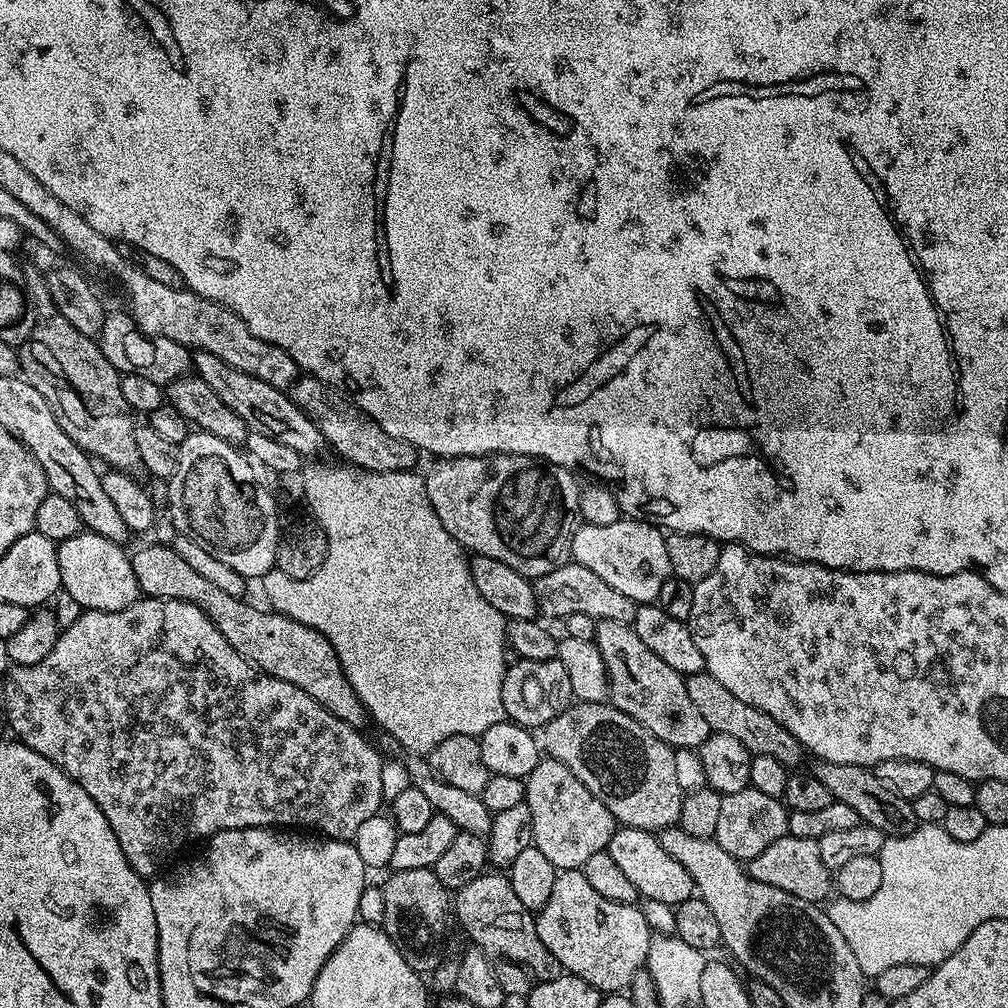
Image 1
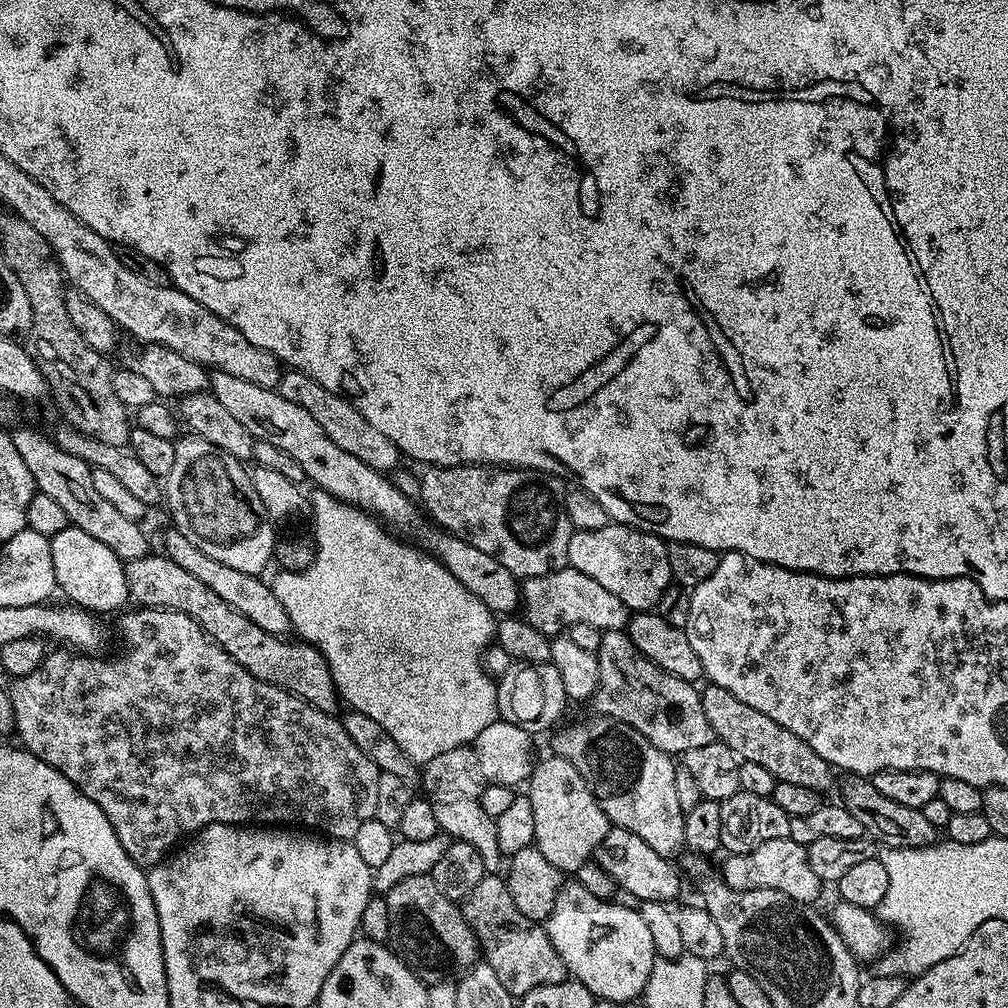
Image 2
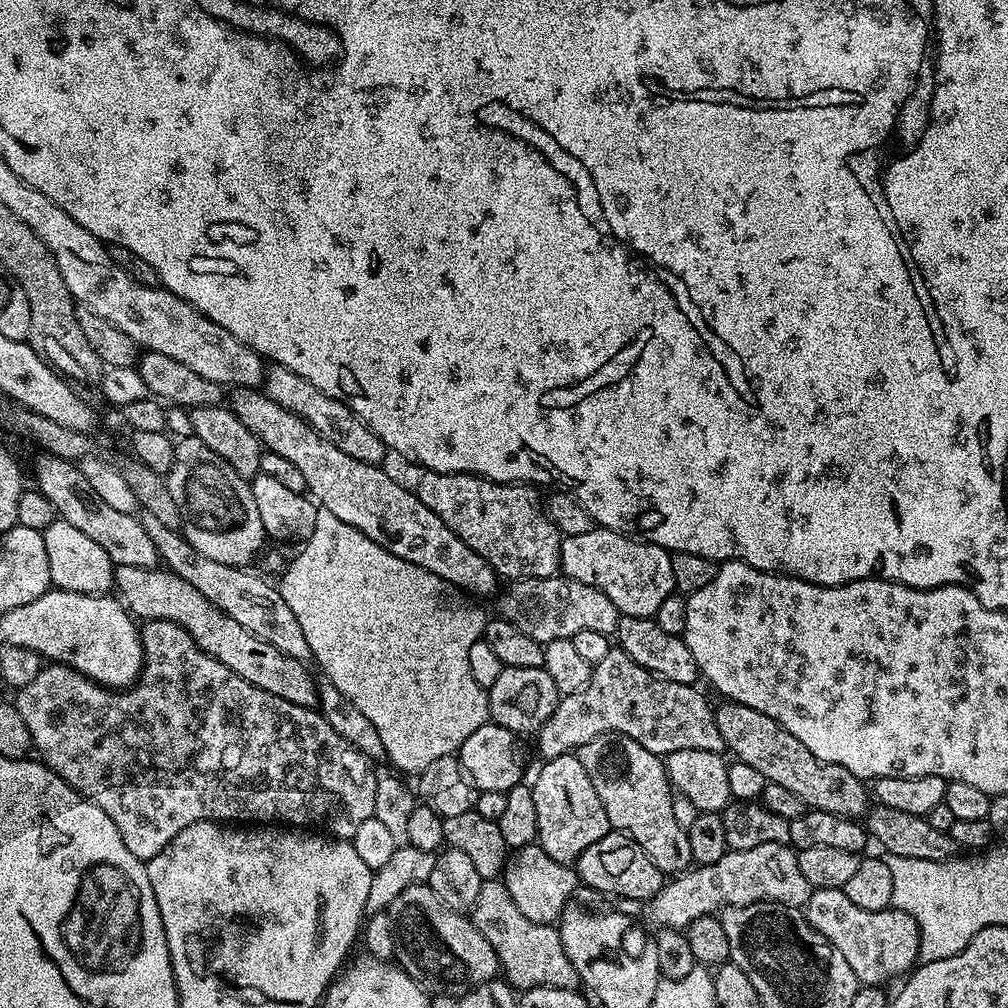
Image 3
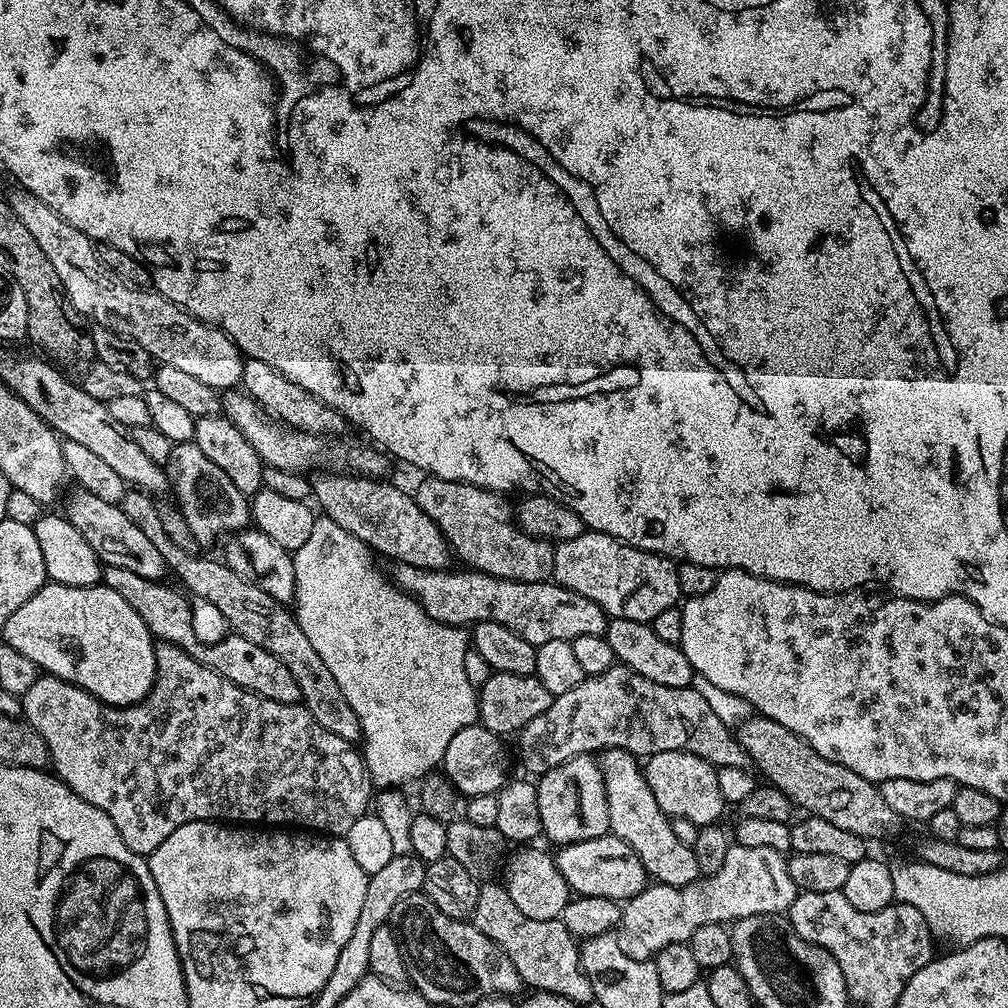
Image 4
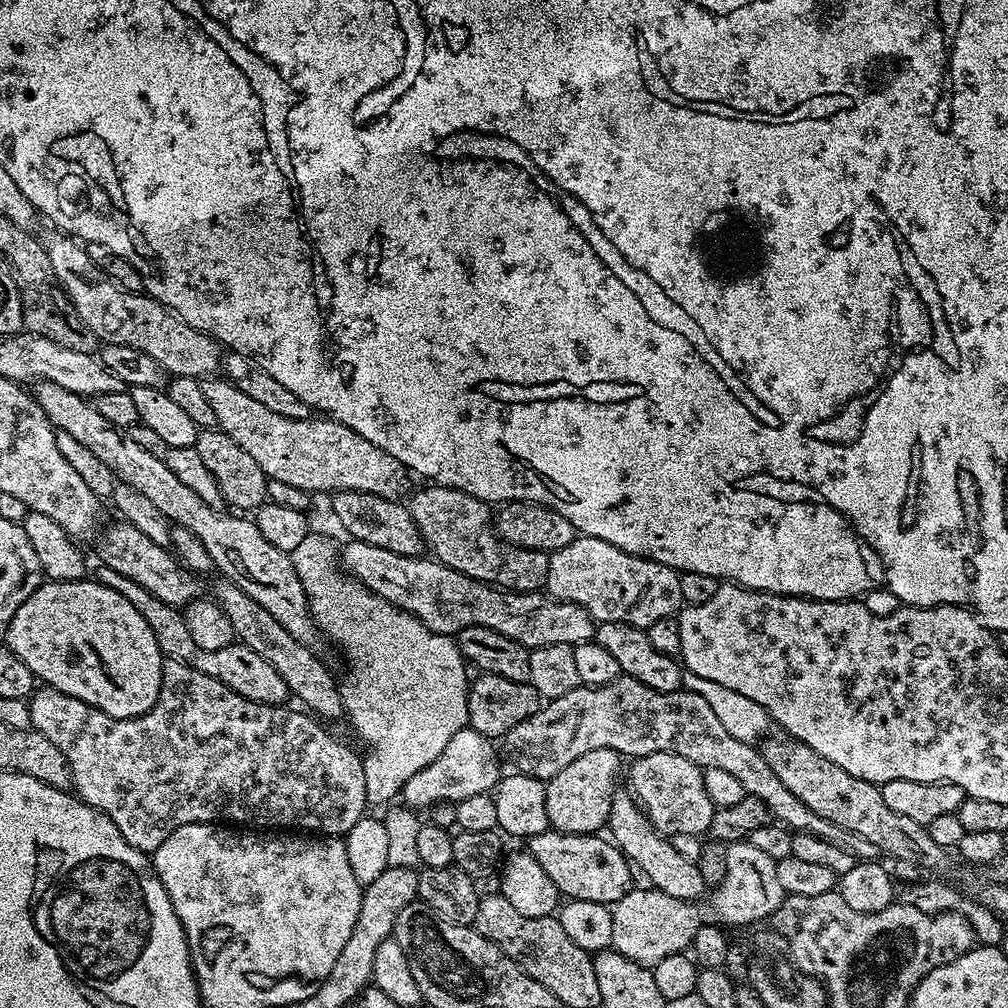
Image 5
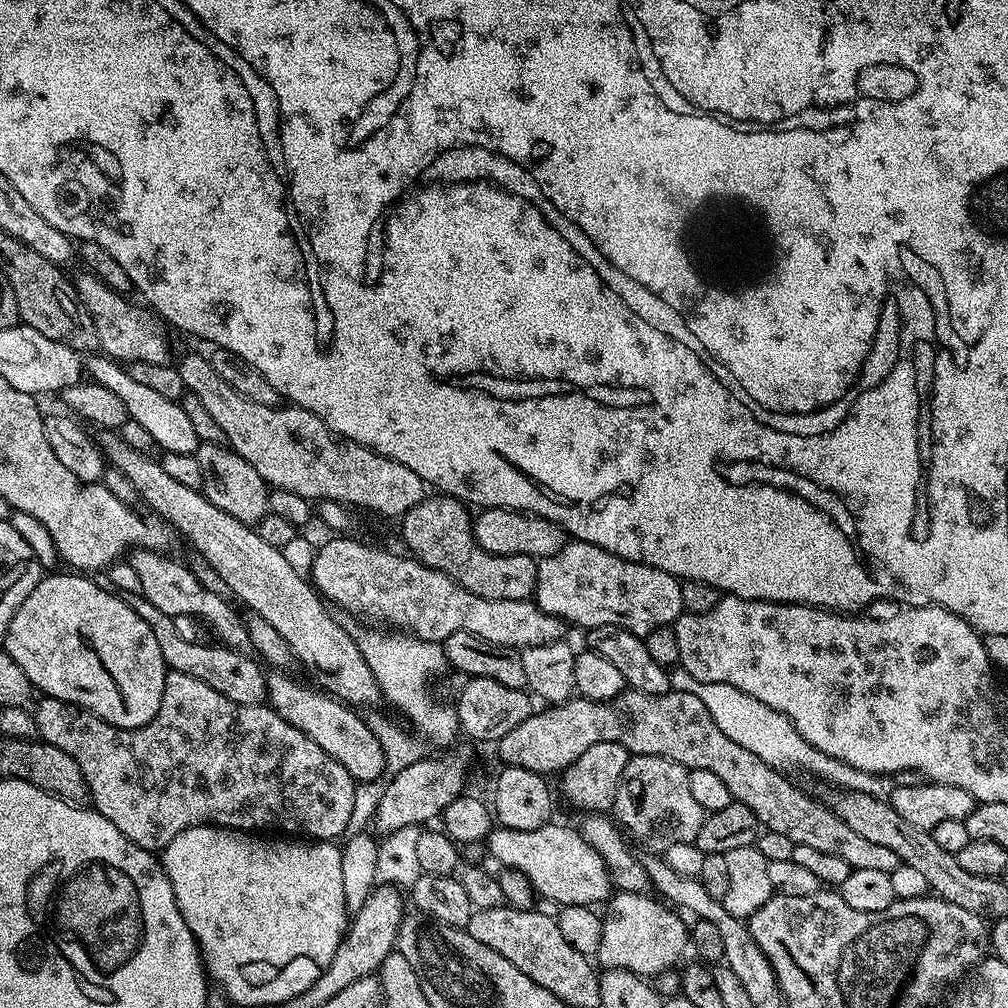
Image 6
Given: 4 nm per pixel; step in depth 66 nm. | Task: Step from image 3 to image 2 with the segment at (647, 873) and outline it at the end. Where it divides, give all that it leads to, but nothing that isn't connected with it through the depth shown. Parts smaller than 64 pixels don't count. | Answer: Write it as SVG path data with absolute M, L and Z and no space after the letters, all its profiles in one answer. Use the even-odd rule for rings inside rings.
M609 827L606 838L602 838L595 850L594 862L609 875L620 892L629 892L633 901L649 900L667 905L680 892L681 873L677 865L669 857L650 850L638 834L630 834L625 828Z

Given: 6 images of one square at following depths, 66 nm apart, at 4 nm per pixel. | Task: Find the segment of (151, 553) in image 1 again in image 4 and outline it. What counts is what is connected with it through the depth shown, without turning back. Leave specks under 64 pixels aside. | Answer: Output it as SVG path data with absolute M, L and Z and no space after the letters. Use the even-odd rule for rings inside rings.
M122 566L105 567L102 572L102 583L105 588L114 590L114 594L119 594L126 602L130 602L130 606L134 606L138 618L146 622L146 626L157 641L177 644L198 662L230 678L230 682L234 682L239 688L250 690L262 698L270 698L283 704L301 703L298 682L294 680L294 674L290 674L290 670L282 666L282 662L278 662L274 654L262 650L262 646L254 646L254 642L235 634L227 634L228 636L222 637L217 644L199 644L196 641L196 628L192 625L189 597L179 587L171 588L168 582L141 578L139 574L134 574L130 570L122 570Z

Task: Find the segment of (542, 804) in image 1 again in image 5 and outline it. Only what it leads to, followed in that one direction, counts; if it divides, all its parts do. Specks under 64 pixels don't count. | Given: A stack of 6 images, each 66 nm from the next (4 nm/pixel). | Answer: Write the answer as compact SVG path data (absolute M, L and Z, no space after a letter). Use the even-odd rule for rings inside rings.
M603 748L590 750L582 754L582 758L574 758L566 770L558 770L558 774L554 774L554 778L544 785L549 825L555 831L579 836L599 833L607 825L612 798L618 791L616 775L620 772L620 763L620 753Z

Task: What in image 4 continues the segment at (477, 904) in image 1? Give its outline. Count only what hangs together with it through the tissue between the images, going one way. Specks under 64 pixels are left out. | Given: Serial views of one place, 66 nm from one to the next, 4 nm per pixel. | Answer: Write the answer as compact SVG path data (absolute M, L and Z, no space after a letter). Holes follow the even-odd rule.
M498 882L481 883L478 890L478 906L474 906L470 920L476 929L490 942L494 942L514 962L514 970L518 970L521 981L529 984L529 989L537 992L558 994L562 998L570 998L577 1006L592 1004L592 983L586 978L584 967L580 965L580 944L572 936L562 919L539 921L526 918L514 901L510 898L505 885Z

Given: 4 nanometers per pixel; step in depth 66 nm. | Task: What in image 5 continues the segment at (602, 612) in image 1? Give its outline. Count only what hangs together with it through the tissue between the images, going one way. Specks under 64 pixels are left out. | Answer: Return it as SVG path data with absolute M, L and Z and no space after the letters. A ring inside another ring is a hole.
M349 539L347 543L342 548L342 568L345 573L362 581L374 595L386 598L386 602L417 616L430 630L443 636L455 637L463 628L486 626L490 630L498 630L498 634L506 634L506 638L514 638L514 642L531 650L559 644L587 644L596 635L597 621L592 619L586 609L565 600L556 600L543 591L506 592L502 588L493 588L491 584L478 582L466 574L458 574L458 570L450 570L435 558L424 560L423 555L394 554L394 550L382 550L382 546L374 546L361 540Z

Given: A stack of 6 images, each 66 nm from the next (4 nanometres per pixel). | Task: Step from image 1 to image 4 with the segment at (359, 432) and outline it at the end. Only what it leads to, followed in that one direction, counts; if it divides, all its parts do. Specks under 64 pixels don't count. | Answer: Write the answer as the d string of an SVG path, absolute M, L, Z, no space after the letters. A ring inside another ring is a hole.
M245 359L242 370L242 388L250 398L254 398L254 402L261 404L269 414L276 417L281 424L287 424L289 428L297 428L299 432L309 432L315 436L329 438L340 438L344 431L349 431L348 421L342 414L338 414L338 410L314 398L310 390L302 390L302 386L290 382L290 378L274 370L274 366L266 366L266 362Z

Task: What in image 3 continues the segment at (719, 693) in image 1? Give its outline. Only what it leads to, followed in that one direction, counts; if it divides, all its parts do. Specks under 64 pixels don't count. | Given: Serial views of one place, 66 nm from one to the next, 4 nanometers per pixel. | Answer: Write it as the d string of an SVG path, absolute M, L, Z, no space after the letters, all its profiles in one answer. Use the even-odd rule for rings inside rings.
M731 702L721 705L715 709L714 715L725 749L729 753L732 751L736 760L746 762L746 766L754 766L765 782L782 786L790 790L790 794L798 794L805 806L818 812L860 818L869 811L869 789L865 781L850 774L850 770L837 764L824 764L814 758L814 754L810 754L810 750L806 750L790 730L774 722L774 718L766 718L762 710L750 710L750 706Z

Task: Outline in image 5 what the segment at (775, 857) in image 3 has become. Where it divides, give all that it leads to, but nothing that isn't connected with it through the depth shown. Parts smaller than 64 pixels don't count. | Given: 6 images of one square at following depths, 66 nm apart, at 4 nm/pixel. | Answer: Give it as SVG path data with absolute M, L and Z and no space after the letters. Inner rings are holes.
M732 842L728 844L728 857L726 858L726 878L722 878L722 882L715 885L711 889L712 901L709 904L705 902L696 903L690 900L683 900L682 898L670 898L670 894L662 894L658 889L651 886L640 886L633 887L632 891L626 893L618 903L611 905L611 911L613 916L613 940L611 947L615 951L621 952L627 960L633 960L639 964L645 966L656 965L660 959L666 958L667 955L678 955L683 953L685 950L691 949L692 947L692 936L698 934L698 930L706 923L719 924L721 926L729 926L728 924L752 924L755 920L764 920L767 918L775 917L776 911L780 909L780 903L784 901L785 893L782 890L782 882L778 882L778 870L776 869L776 860L770 858L770 854L762 854L762 850L758 850L752 844L747 842Z

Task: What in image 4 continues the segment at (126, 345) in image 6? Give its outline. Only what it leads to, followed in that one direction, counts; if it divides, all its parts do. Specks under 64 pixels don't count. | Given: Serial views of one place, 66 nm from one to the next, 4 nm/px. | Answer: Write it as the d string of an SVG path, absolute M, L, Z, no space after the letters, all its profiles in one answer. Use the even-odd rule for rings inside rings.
M16 186L6 196L8 205L18 214L22 226L30 230L34 242L50 258L58 278L62 278L64 292L70 298L74 310L81 317L89 316L101 328L109 328L134 342L146 346L153 361L175 366L177 370L214 386L217 390L232 390L242 381L245 357L233 340L220 328L194 318L184 308L179 308L155 290L133 288L114 270L102 266L102 258L96 253L97 245L82 230L70 226L42 198Z

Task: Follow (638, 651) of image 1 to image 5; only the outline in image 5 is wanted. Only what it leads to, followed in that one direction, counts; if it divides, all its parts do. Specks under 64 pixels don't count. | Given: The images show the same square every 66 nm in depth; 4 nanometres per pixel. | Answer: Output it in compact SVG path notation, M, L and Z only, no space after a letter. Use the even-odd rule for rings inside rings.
M622 674L614 682L606 682L597 688L581 686L570 690L570 694L566 694L562 698L547 701L529 720L518 722L518 726L514 726L514 730L506 733L502 738L502 744L504 744L504 750L502 746L503 755L504 752L508 755L509 762L513 764L511 767L515 771L545 782L552 780L554 774L558 774L558 770L566 770L566 766L570 766L570 762L574 762L574 758L582 758L582 754L586 754L590 750L609 748L620 753L621 757L624 758L635 758L659 752L682 754L682 758L690 758L690 762L694 762L700 768L726 770L729 774L734 774L734 778L738 778L738 782L742 782L745 793L749 796L757 796L762 802L766 802L773 817L793 833L806 832L810 836L818 837L819 840L828 840L832 844L842 846L846 851L853 852L857 861L860 862L872 862L881 855L878 846L874 846L874 842L866 842L866 838L842 830L838 826L834 826L834 822L826 822L826 818L822 818L822 814L814 814L814 810L810 810L810 806L806 806L806 802L794 798L794 794L790 794L790 790L786 790L786 786L782 786L782 778L778 778L778 774L774 774L774 770L770 770L770 765L767 764L759 747L753 746L747 740L734 738L734 734L728 733L722 727L722 721L715 716L714 710L710 710L706 698L702 698L696 692L687 690L659 692Z

